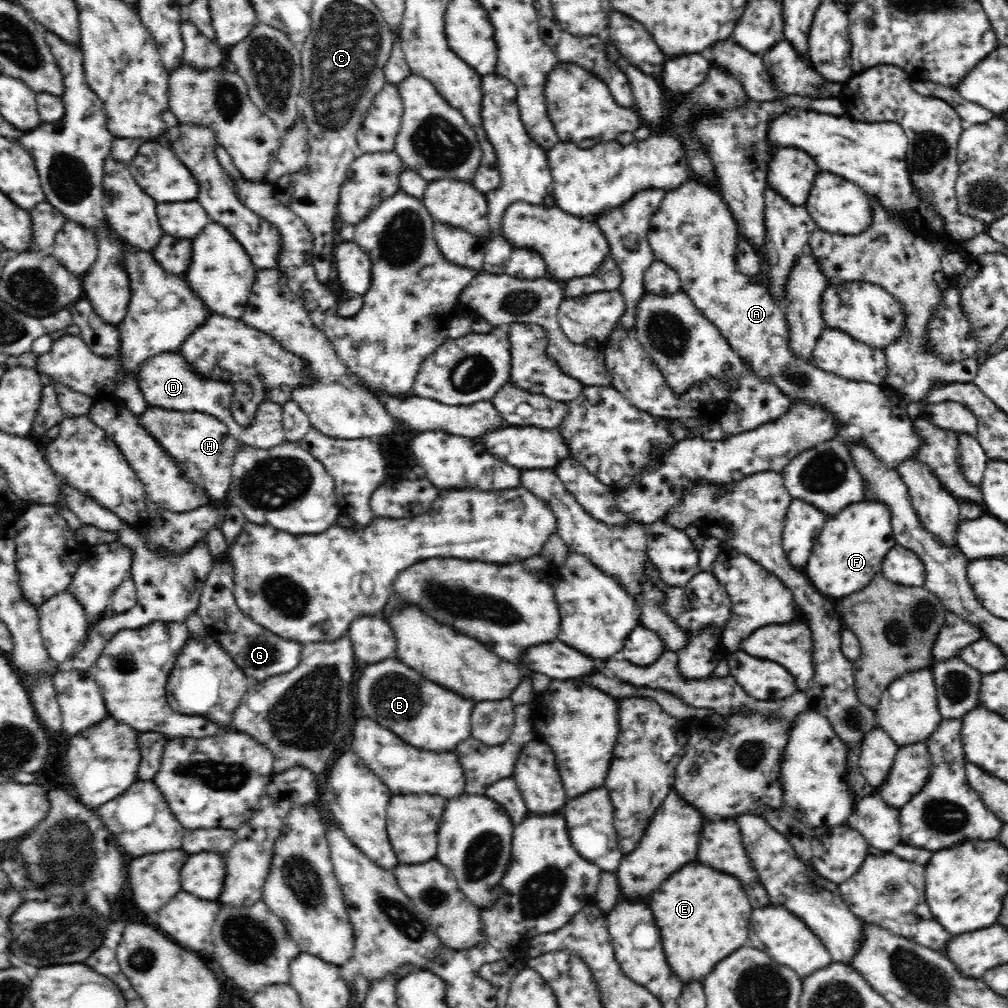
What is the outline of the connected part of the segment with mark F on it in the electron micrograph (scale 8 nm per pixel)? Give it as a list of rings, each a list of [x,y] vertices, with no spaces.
[[[860,501],[849,504],[842,512],[828,518],[824,528],[820,531],[807,564],[803,567],[802,572],[814,584],[814,588],[824,596],[830,598],[842,598],[842,596],[852,595],[865,586],[870,584],[873,576],[881,572],[882,564],[888,551],[896,545],[890,524],[890,511],[884,503],[880,501]]]

